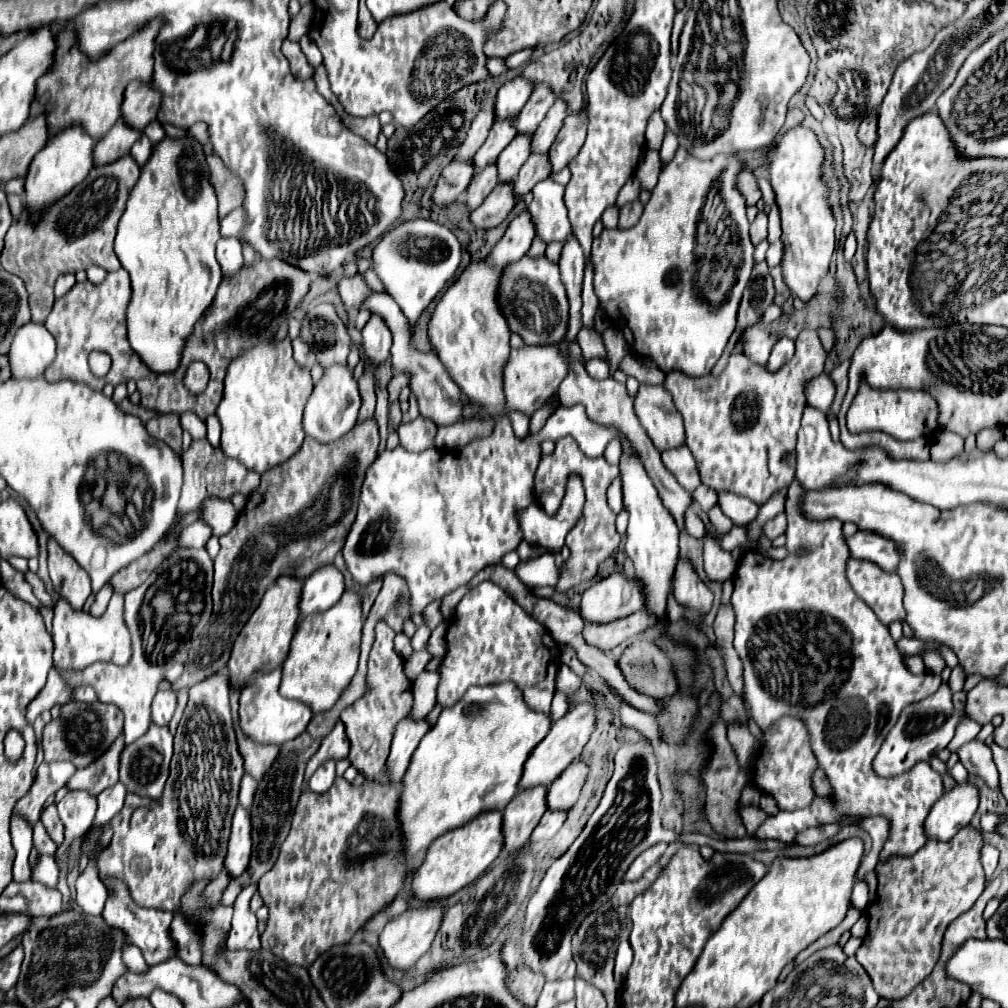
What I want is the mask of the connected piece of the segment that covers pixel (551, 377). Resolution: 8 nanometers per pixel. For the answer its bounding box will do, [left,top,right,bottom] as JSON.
[503,342,583,416]

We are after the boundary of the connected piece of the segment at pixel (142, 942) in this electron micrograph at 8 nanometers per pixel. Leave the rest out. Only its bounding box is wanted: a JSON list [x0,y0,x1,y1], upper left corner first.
[103,880,177,966]

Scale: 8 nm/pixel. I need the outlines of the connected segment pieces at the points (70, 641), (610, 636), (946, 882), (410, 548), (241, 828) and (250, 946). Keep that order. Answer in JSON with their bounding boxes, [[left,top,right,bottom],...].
[[53,593,131,668],[583,610,657,654],[855,826,987,998],[341,416,541,614],[225,806,253,878],[227,884,261,950]]

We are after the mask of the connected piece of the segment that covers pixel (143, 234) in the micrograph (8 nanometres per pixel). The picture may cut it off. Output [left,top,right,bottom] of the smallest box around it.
[115,134,221,372]

